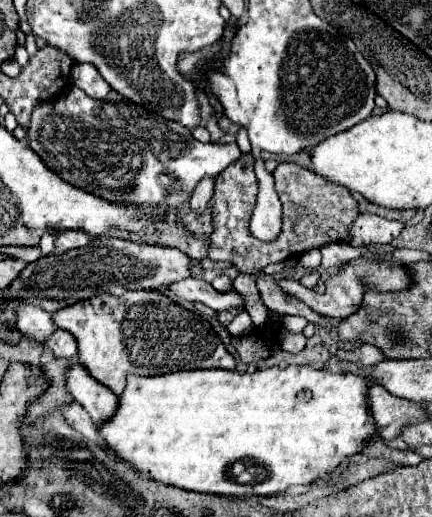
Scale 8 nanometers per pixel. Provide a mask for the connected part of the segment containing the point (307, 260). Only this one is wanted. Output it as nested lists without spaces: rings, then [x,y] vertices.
[[[308,251],[300,257],[300,263],[306,267],[306,269],[318,269],[320,267],[320,253],[318,251]]]

